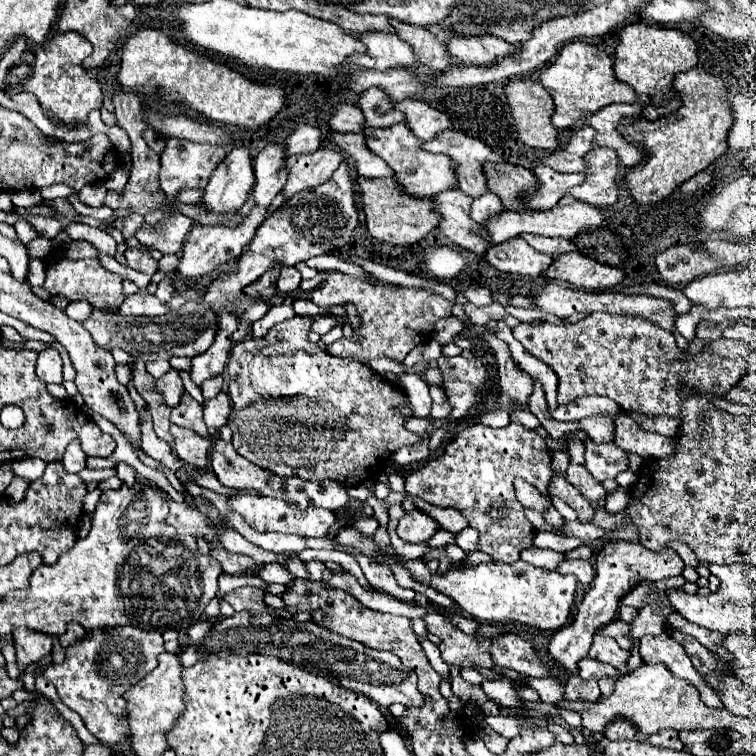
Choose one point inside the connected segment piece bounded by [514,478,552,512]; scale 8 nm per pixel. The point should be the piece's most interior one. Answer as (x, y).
(530, 497)

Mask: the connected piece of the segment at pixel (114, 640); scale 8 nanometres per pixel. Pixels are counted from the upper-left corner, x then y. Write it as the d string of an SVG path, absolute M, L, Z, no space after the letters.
M132 626L126 628L112 628L106 634L94 632L90 636L84 636L82 640L74 642L70 648L66 648L66 660L62 664L52 664L44 670L44 676L56 686L60 700L74 712L80 714L86 728L104 744L120 744L128 736L128 724L124 722L124 692L134 684L140 682L148 672L152 672L158 664L158 654L164 652L164 640L160 632L144 632Z

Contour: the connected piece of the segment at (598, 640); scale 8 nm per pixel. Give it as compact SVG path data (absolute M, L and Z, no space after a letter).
M596 634L594 636L594 642L592 642L592 648L590 648L590 658L594 660L600 660L600 662L606 662L606 664L612 664L616 670L620 670L622 674L628 674L628 658L630 658L630 652L628 650L622 650L614 638L606 638L602 634Z

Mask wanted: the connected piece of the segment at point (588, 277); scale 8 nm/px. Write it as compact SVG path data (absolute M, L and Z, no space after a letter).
M568 252L554 258L550 268L544 272L548 280L566 282L584 290L612 288L624 280L624 272L612 266L604 266L580 252Z

